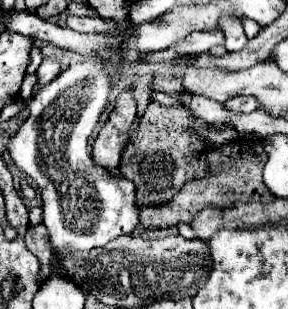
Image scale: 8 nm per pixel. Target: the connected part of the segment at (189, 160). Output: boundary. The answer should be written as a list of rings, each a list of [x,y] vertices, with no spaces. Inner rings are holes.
[[[149,102],[127,148],[123,150],[119,172],[135,184],[139,206],[165,204],[173,198],[173,194],[177,194],[181,184],[201,178],[205,172],[209,172],[209,166],[205,164],[205,152],[207,144],[191,128],[191,114],[185,108]]]

